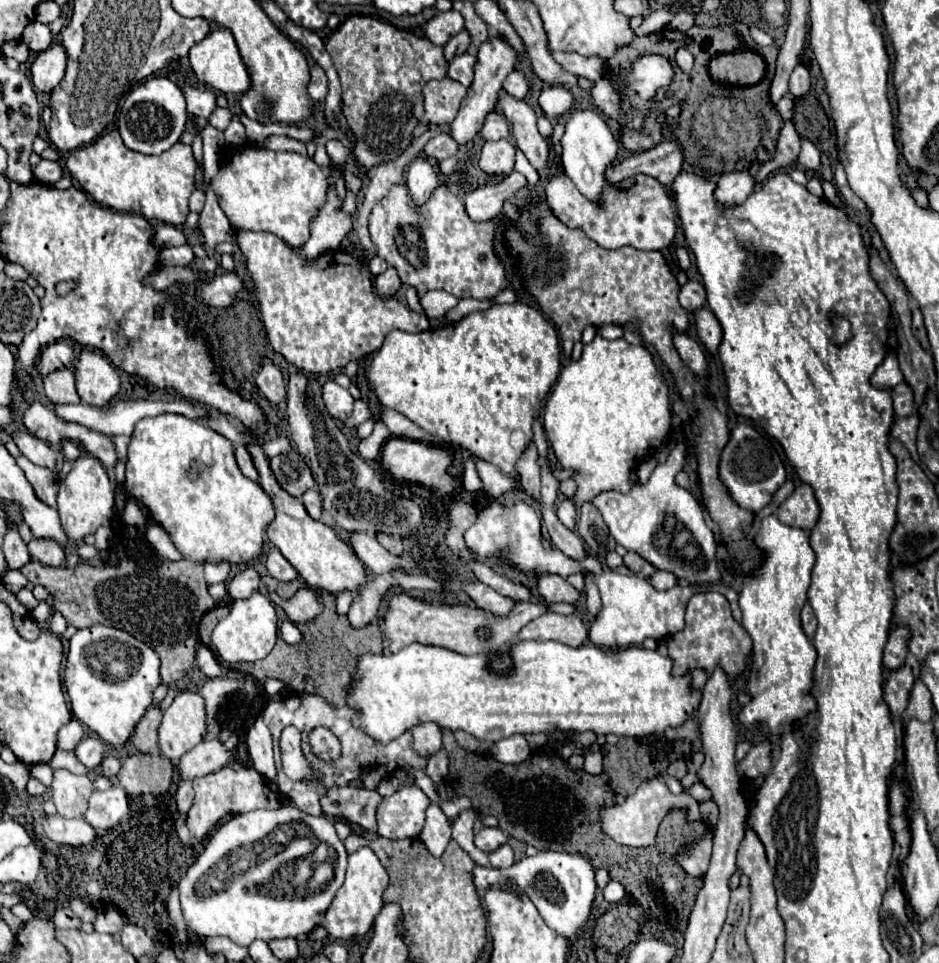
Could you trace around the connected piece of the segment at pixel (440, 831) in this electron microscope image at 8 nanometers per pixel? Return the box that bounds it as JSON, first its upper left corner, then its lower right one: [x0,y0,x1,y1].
[420,803,452,857]

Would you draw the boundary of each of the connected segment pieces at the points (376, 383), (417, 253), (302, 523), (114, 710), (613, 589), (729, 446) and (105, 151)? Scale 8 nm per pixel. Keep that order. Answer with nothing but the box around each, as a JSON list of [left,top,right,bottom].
[[367,301,560,477],[368,185,508,299],[248,445,366,597],[64,625,160,747],[590,563,695,649],[718,423,786,513],[64,131,196,225]]

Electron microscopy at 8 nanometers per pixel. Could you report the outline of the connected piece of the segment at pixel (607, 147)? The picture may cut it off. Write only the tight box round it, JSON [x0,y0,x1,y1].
[560,109,618,201]

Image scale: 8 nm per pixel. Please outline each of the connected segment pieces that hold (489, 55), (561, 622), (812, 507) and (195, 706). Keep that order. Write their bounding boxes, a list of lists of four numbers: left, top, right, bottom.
[[448,37,516,147],[518,613,588,647],[778,483,820,529],[158,691,206,763]]

